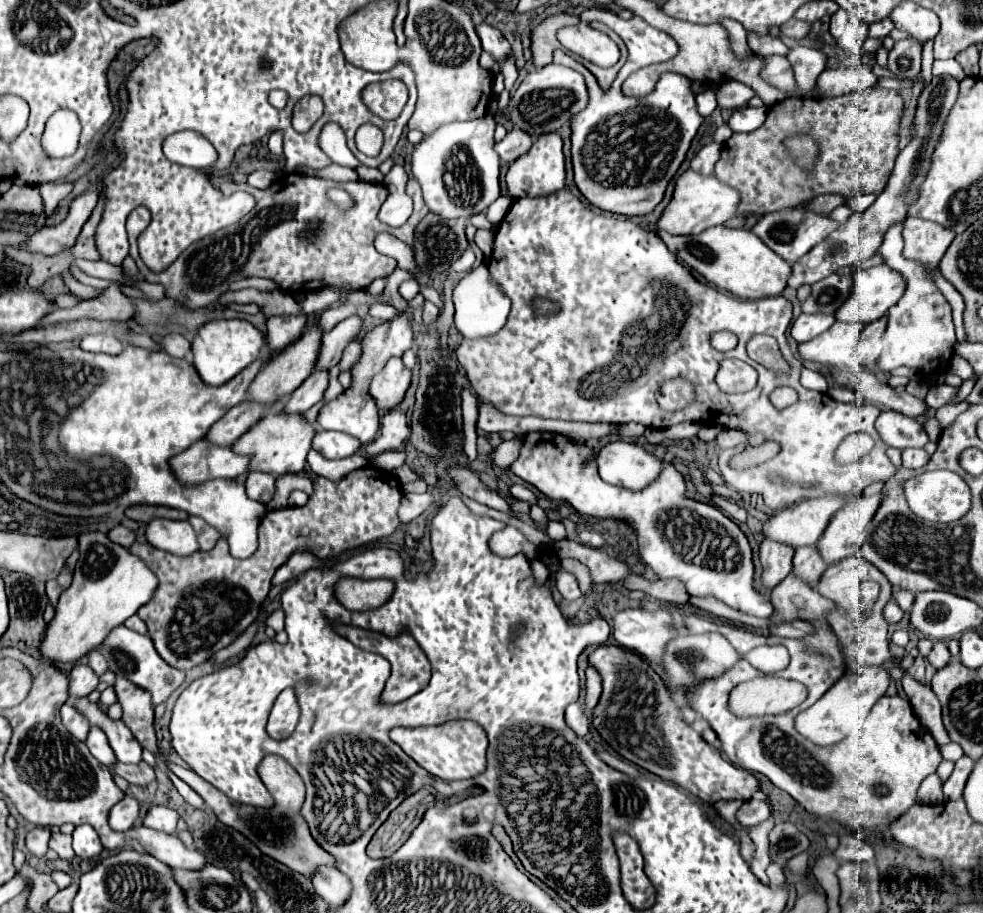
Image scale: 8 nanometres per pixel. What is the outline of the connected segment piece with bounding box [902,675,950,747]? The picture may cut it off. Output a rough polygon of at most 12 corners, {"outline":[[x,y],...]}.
{"outline":[[902,679],[902,687],[932,733],[936,743],[948,745],[940,703],[930,687],[914,679]]}

